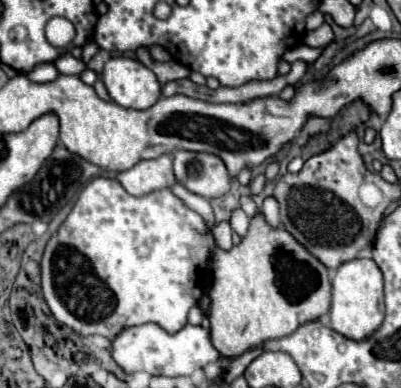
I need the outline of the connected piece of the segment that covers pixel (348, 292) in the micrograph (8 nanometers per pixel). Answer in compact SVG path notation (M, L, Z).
M353 259L343 263L333 279L333 303L329 311L331 327L343 337L349 337L351 341L363 341L365 337L371 337L381 327L383 317L385 317L383 277L375 261Z

